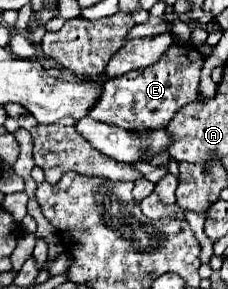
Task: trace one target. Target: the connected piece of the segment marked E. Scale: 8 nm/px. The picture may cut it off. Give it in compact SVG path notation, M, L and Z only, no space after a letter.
M171 44L169 50L159 58L159 62L143 70L133 70L119 78L105 80L101 98L97 98L97 104L89 110L89 116L99 122L113 124L125 130L143 132L151 128L165 128L179 108L201 100L199 92L201 68L203 68L203 56L199 50L189 46L189 58L187 58L185 44Z

